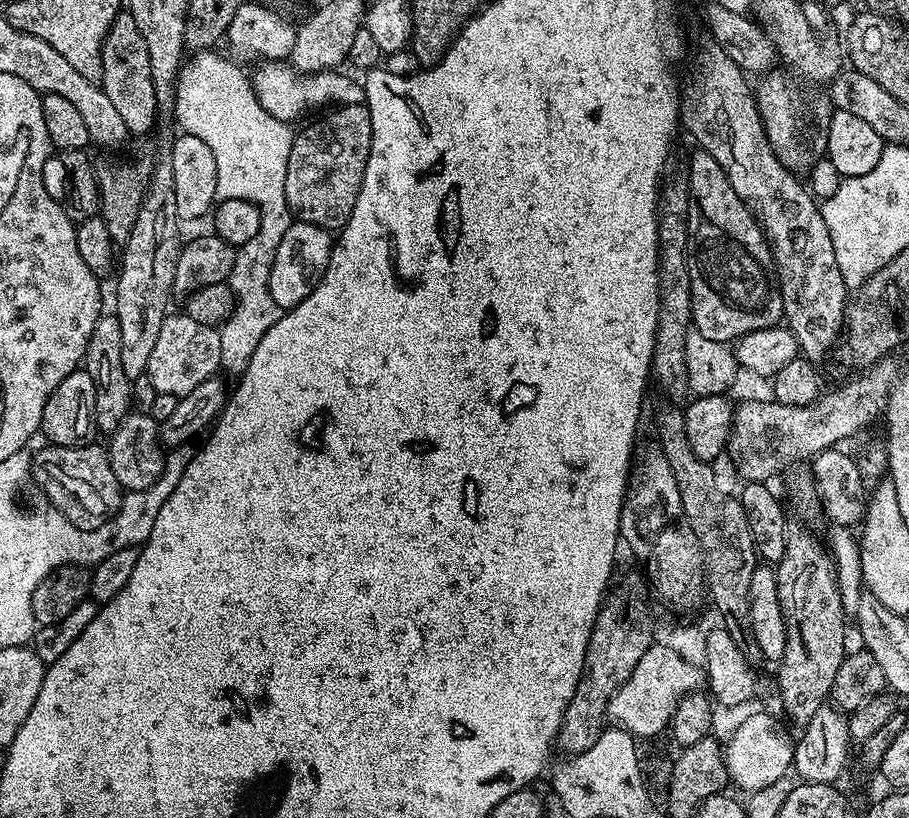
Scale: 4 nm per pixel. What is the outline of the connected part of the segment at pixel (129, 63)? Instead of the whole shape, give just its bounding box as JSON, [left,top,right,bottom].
[98,10,157,137]

